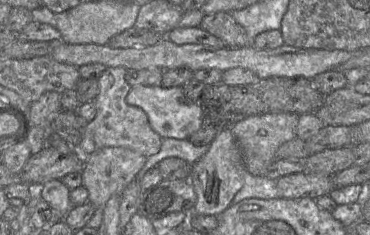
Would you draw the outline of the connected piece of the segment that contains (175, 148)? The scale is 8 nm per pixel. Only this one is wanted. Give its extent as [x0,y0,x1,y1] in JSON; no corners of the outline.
[138,138,209,183]

